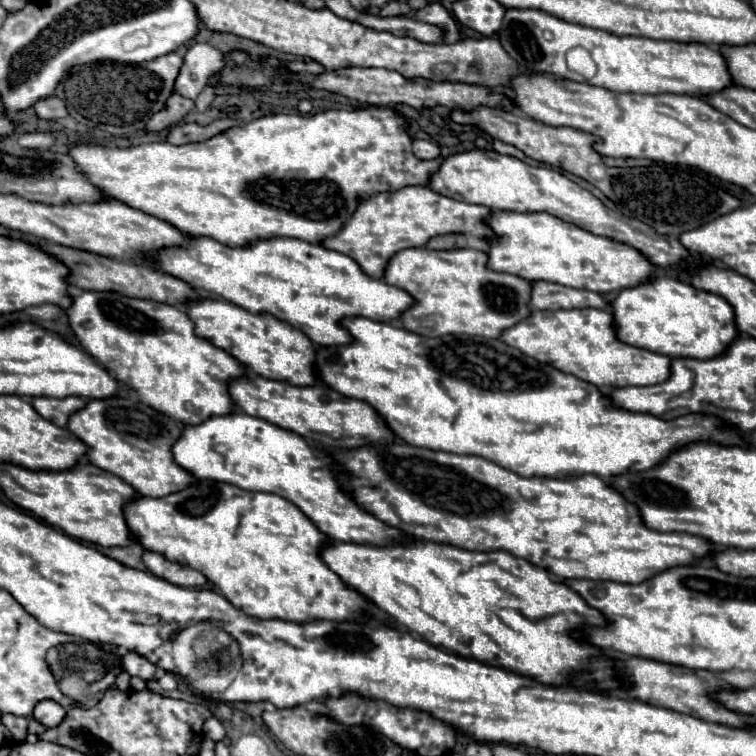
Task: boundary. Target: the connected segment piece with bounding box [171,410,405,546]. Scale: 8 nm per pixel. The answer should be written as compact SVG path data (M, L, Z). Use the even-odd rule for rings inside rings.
M241 410L225 416L211 416L197 426L185 426L171 452L175 462L197 478L227 482L251 492L269 492L293 502L323 534L333 540L383 546L405 538L401 530L363 512L339 490L329 468L331 458L325 450L309 446L295 432L243 414Z

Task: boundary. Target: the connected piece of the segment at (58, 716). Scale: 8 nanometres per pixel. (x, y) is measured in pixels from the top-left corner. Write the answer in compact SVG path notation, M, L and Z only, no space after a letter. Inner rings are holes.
M43 700L33 710L33 718L37 722L41 722L43 726L47 726L47 728L59 726L59 722L65 718L65 714L67 714L67 710L63 706L59 706L57 702L53 702L53 700Z

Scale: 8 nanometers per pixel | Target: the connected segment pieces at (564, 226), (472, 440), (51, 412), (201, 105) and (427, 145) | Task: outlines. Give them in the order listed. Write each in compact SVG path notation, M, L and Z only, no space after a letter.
M491 212L485 224L491 228L491 236L487 238L487 268L515 274L527 282L547 280L571 288L611 294L637 286L657 274L635 248L611 238L595 236L547 212Z
M345 318L341 326L349 330L351 342L317 350L317 378L347 398L371 404L397 438L417 448L481 456L521 476L567 478L573 474L595 474L599 478L611 478L627 470L641 472L653 468L671 450L689 442L713 440L719 444L743 444L743 438L733 428L721 428L719 420L711 416L691 414L667 422L651 414L615 408L597 386L573 374L559 372L549 364L541 364L517 348L503 344L499 338L491 340L465 334L425 338L389 322L369 318Z
M69 396L69 398L33 398L31 406L49 422L53 422L55 426L65 428L67 426L67 418L71 412L79 410L85 406L85 402L81 398Z
M207 86L207 88L199 94L199 98L195 100L195 110L197 110L197 112L205 112L213 98L215 98L215 92L213 92L213 88L211 88L211 86Z
M413 140L413 154L419 160L435 160L439 158L439 146L429 140Z

